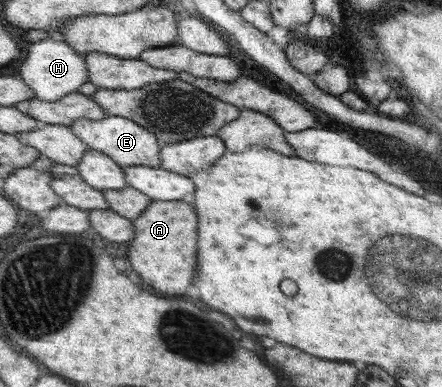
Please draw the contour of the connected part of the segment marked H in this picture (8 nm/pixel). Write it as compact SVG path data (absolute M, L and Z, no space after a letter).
M51 38L32 43L19 69L20 78L28 83L36 97L44 102L56 102L62 97L76 93L90 77L84 54L78 54L69 43Z

